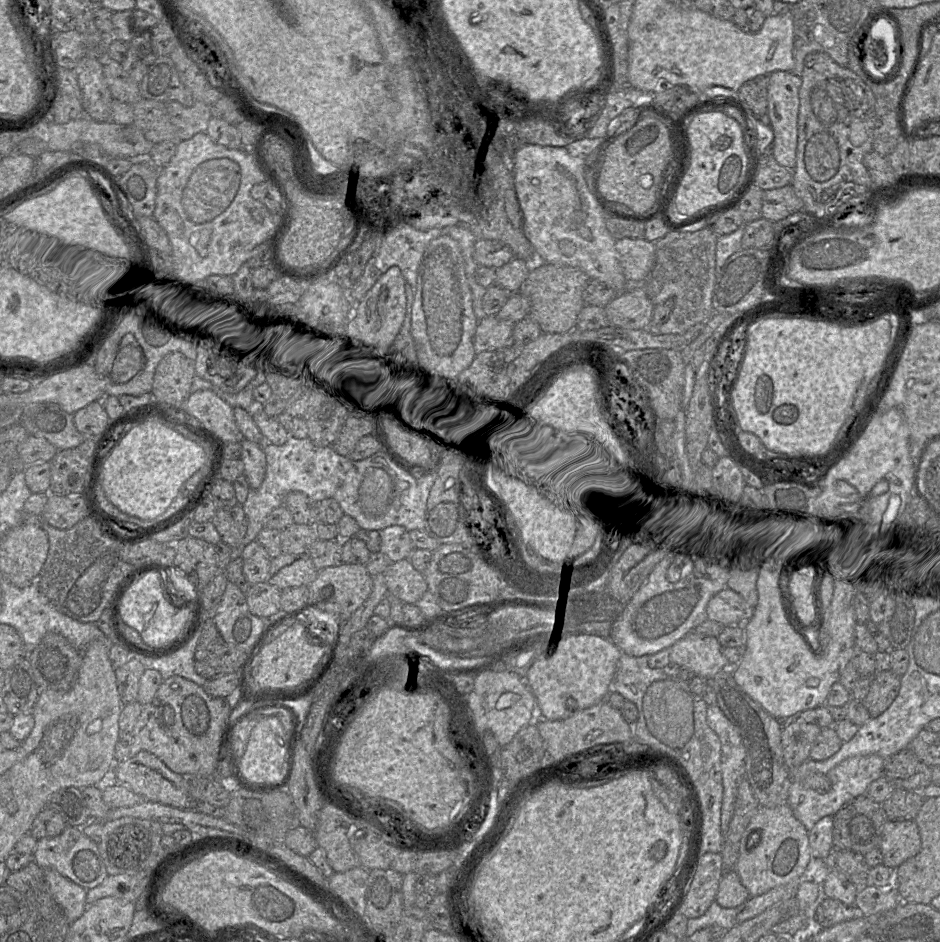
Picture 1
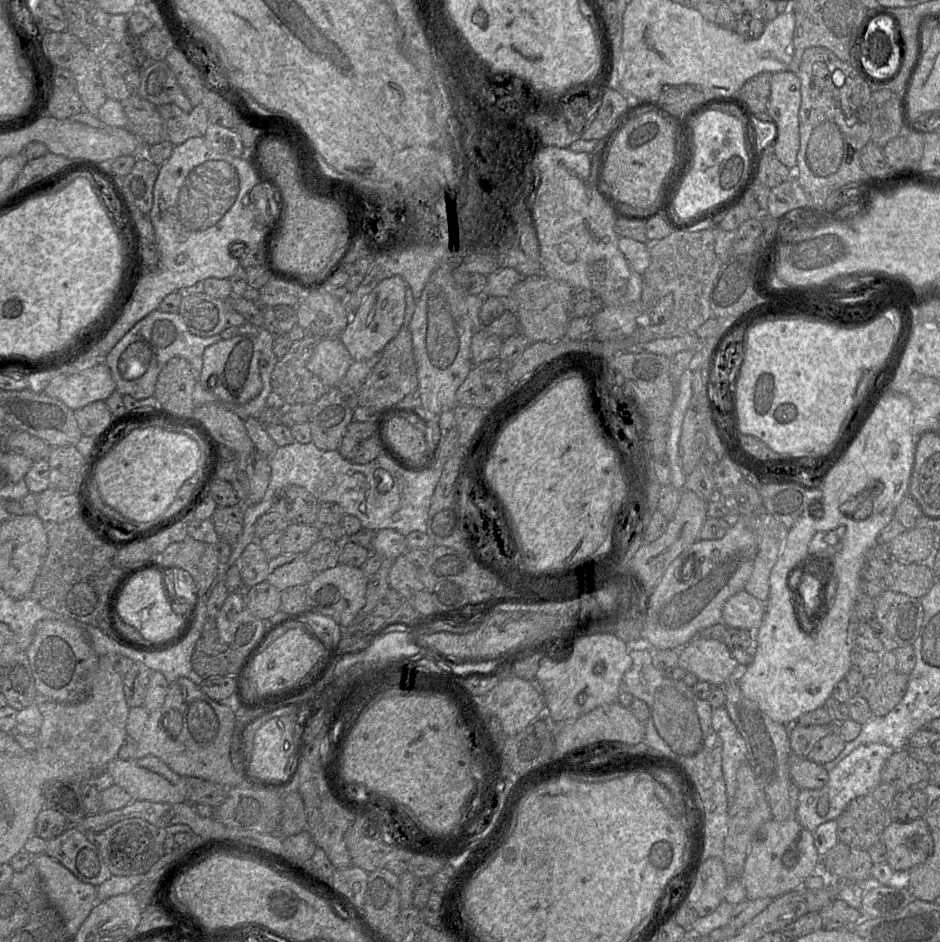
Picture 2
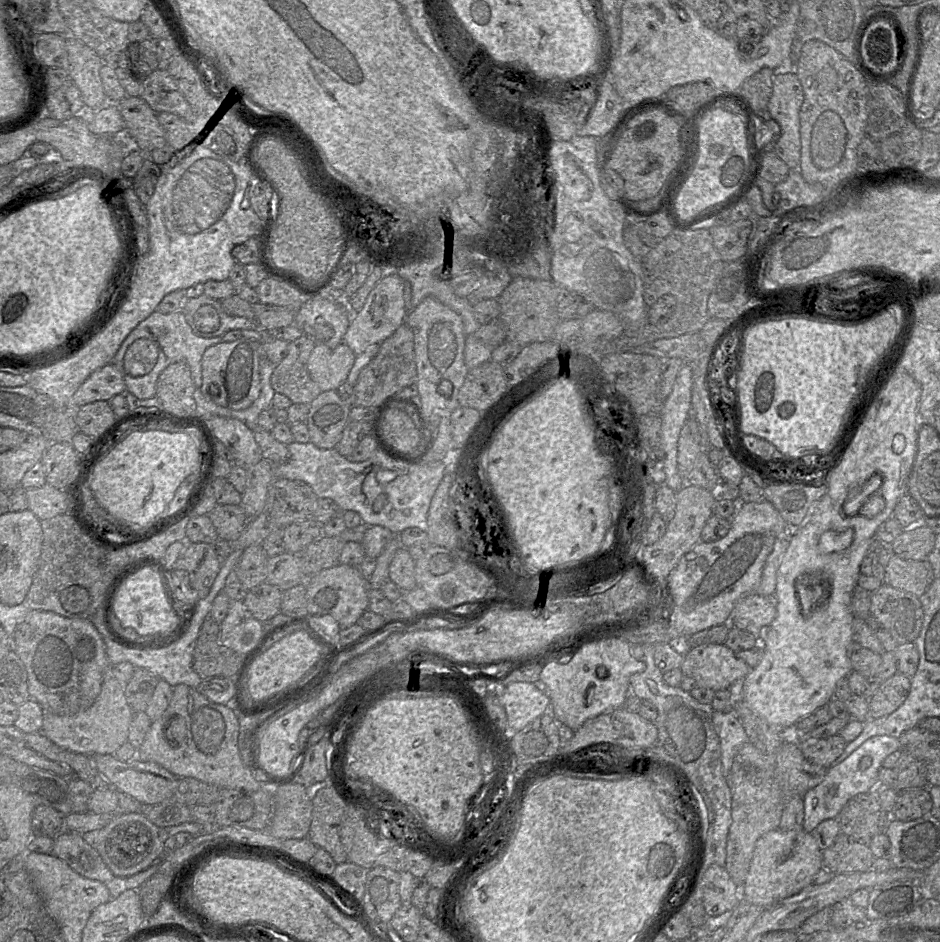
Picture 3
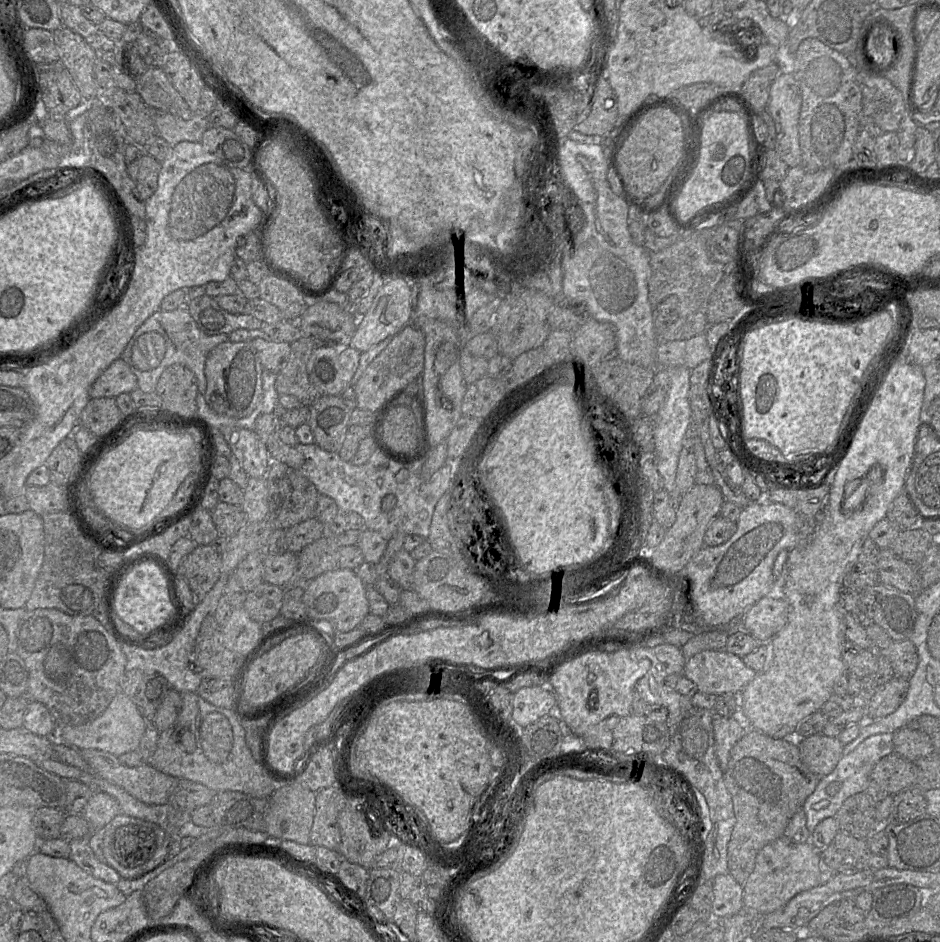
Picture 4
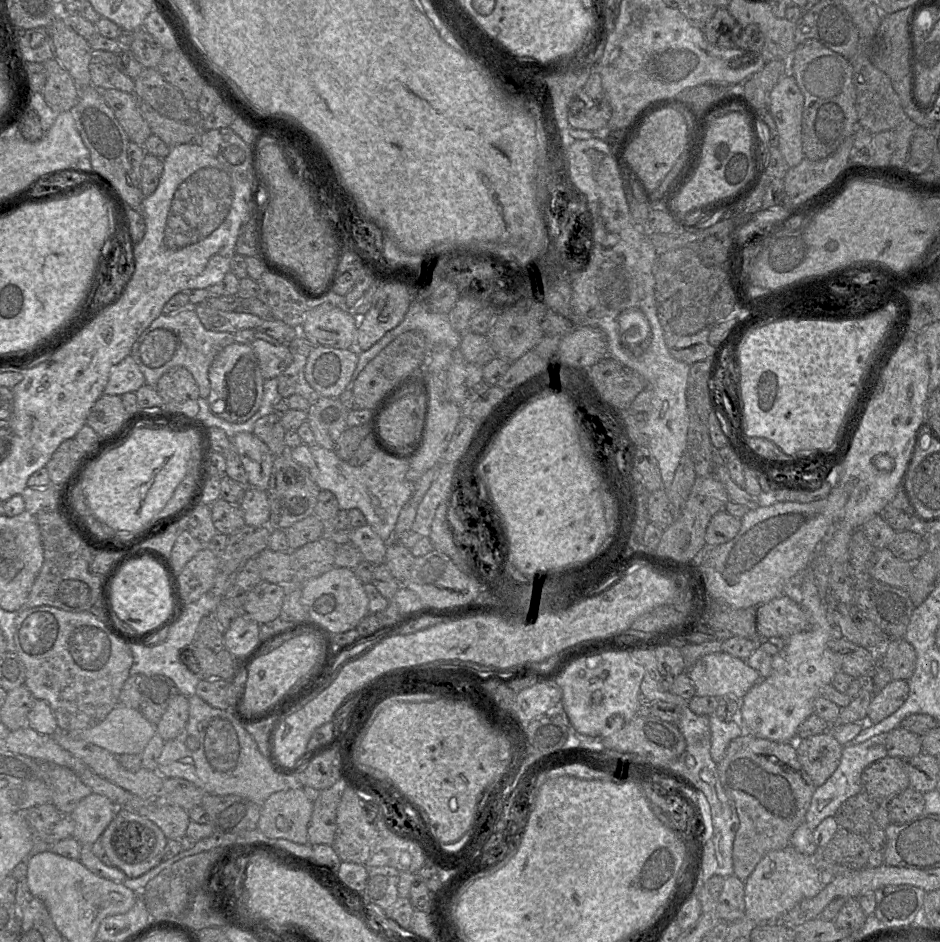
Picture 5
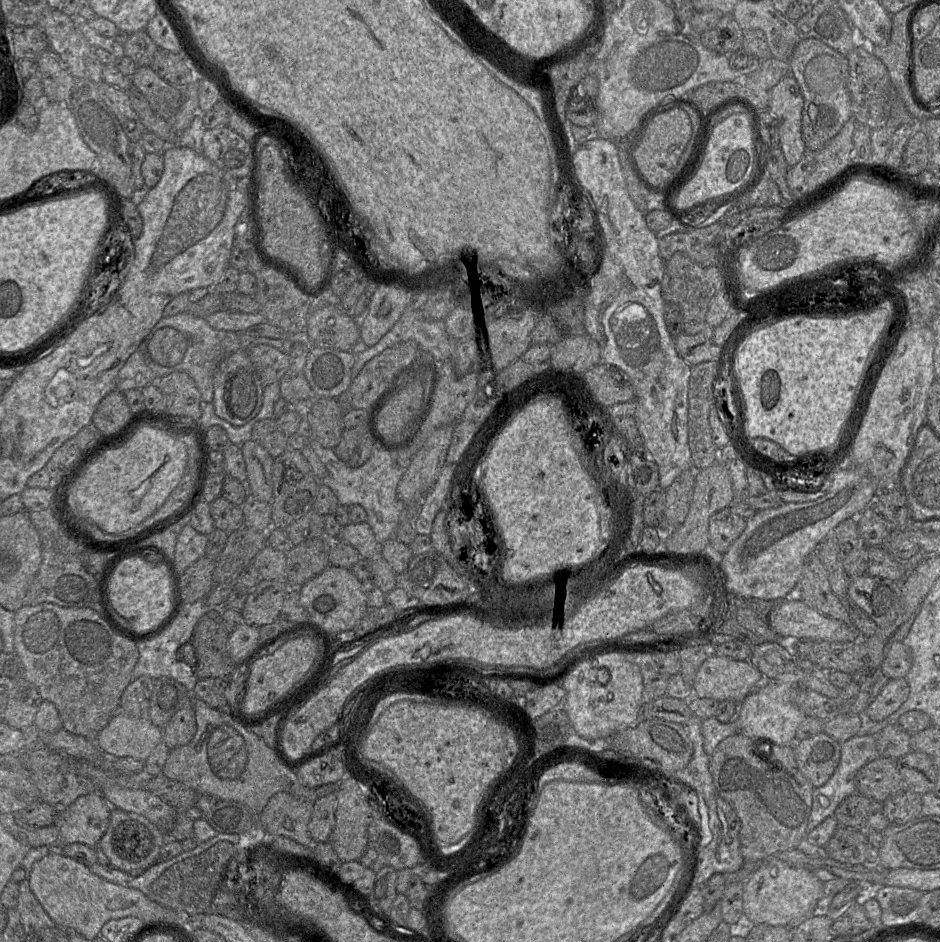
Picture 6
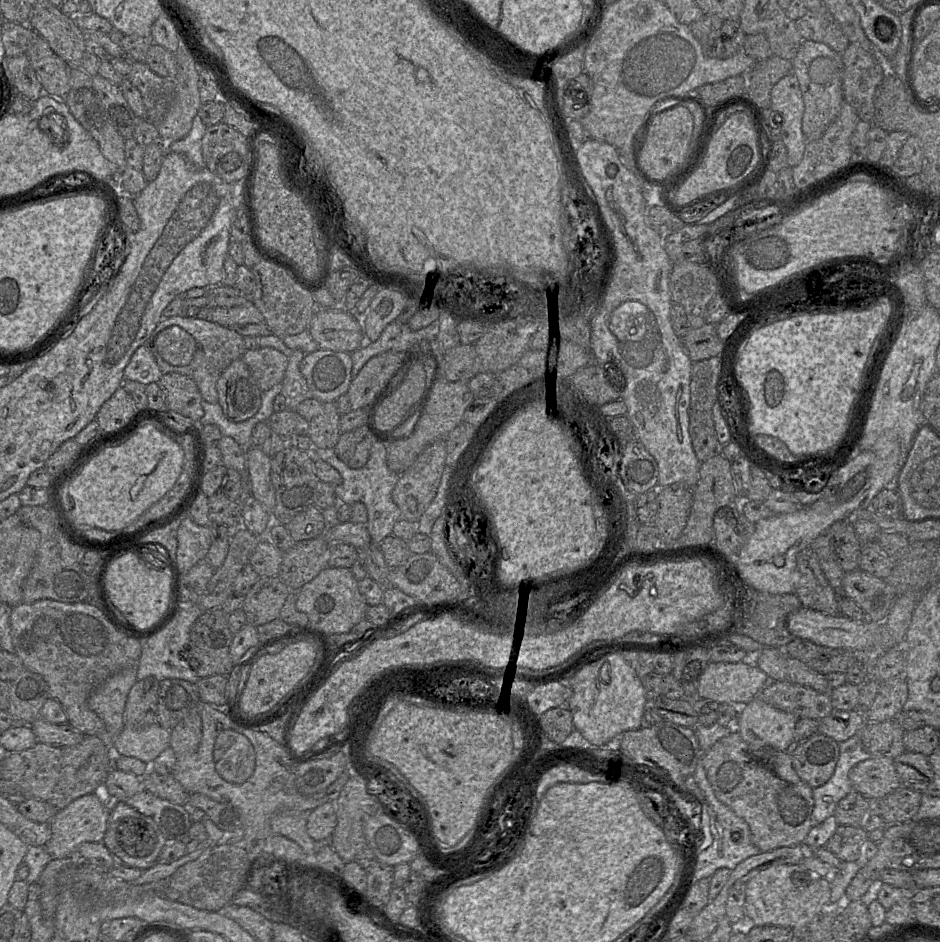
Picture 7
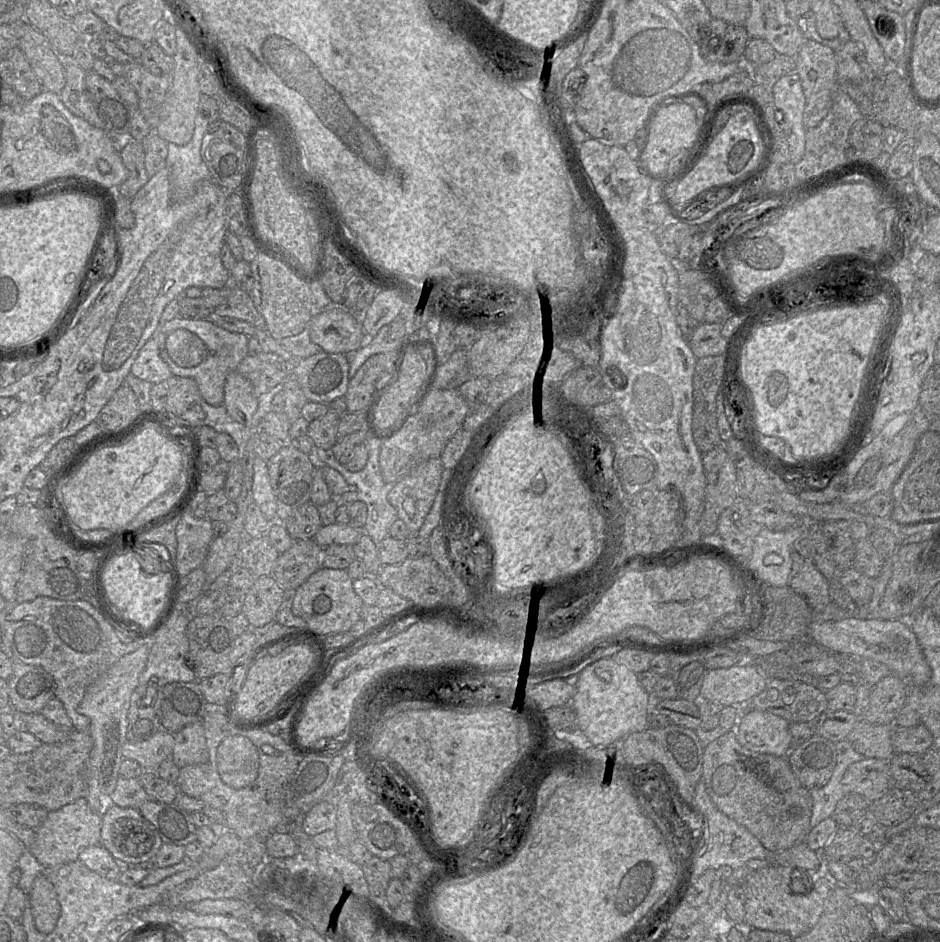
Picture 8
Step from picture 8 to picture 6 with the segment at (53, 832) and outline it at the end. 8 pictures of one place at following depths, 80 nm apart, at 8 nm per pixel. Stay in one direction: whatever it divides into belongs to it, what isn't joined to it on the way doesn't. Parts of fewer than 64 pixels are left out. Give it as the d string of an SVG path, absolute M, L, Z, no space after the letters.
M99 791L79 797L58 814L58 846L81 843L97 847L110 824L112 809Z

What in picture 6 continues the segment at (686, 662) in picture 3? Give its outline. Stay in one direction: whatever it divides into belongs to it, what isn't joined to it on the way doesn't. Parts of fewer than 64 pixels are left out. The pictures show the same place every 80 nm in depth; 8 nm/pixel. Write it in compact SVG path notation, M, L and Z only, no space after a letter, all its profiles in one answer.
M712 656L700 666L692 684L692 696L714 699L718 702L741 703L752 691L764 683L764 676L749 660L736 661L725 656Z

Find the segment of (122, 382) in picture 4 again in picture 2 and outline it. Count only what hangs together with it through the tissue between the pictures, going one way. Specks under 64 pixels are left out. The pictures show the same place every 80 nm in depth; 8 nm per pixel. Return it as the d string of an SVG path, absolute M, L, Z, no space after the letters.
M100 363L74 375L54 377L43 392L78 411L93 402L106 401L116 387L108 367Z

